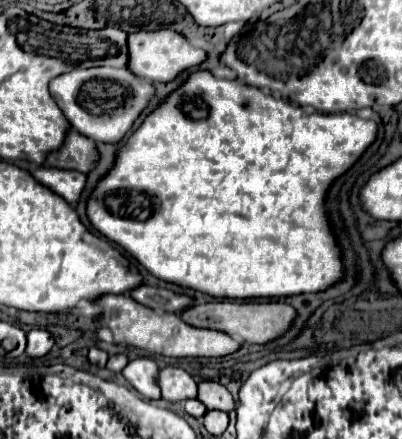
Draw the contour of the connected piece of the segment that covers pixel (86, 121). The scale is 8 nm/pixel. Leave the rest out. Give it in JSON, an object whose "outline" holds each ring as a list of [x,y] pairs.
{"outline":[[[74,68],[50,80],[50,94],[66,120],[82,136],[96,142],[120,142],[154,94],[152,82],[140,82],[128,68]]]}

